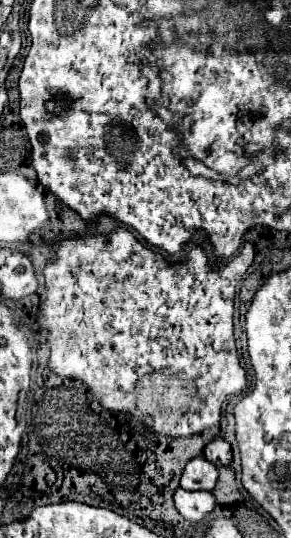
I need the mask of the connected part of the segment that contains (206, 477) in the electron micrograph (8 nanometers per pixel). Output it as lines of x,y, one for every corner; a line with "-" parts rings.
194,458
186,464
180,486
184,490
214,490
218,482
218,470
214,464
206,462
206,458

